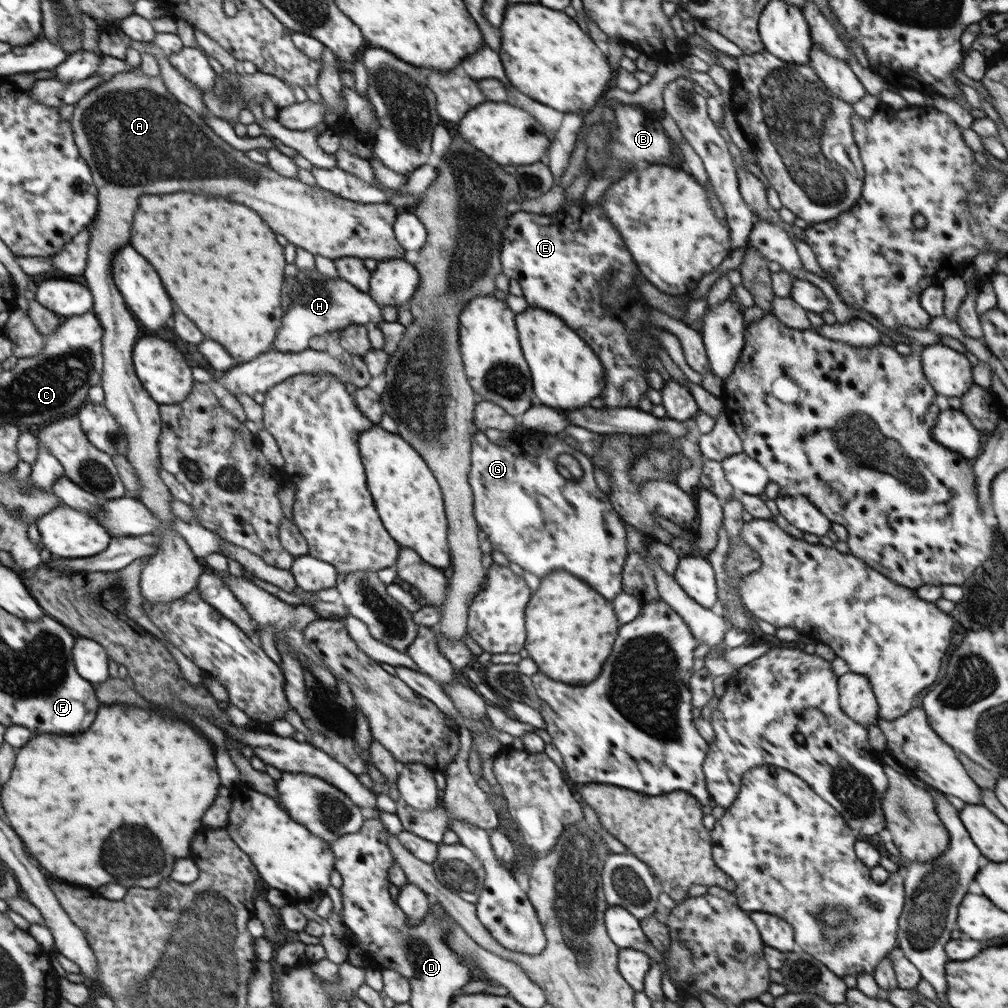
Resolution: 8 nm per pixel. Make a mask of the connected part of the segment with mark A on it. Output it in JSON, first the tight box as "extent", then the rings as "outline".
{"extent":[70,67,405,524],"outline":[[[129,67],[124,72],[110,75],[98,88],[92,88],[84,98],[76,102],[70,122],[72,132],[75,133],[75,144],[86,160],[92,172],[92,180],[98,189],[98,211],[95,220],[88,226],[92,227],[93,231],[87,250],[86,269],[81,279],[88,284],[92,296],[95,296],[94,313],[99,317],[100,324],[104,325],[103,404],[111,410],[116,422],[123,428],[124,436],[127,436],[128,452],[125,457],[135,470],[141,486],[139,501],[144,503],[158,520],[171,524],[176,519],[171,509],[173,496],[158,475],[159,439],[162,437],[163,421],[159,414],[159,404],[143,387],[135,366],[132,366],[132,348],[135,348],[140,328],[134,316],[128,312],[123,293],[119,291],[114,278],[114,256],[124,244],[130,242],[130,220],[134,218],[134,212],[138,208],[138,196],[170,194],[178,190],[190,190],[194,194],[228,196],[230,200],[248,204],[248,208],[256,208],[256,212],[260,212],[260,216],[268,220],[268,226],[274,232],[286,236],[290,244],[333,261],[342,257],[374,258],[377,261],[404,259],[405,248],[398,242],[393,231],[396,217],[399,215],[395,207],[389,203],[354,203],[320,188],[317,184],[309,185],[294,178],[281,176],[269,168],[268,164],[252,162],[244,152],[232,148],[228,142],[216,136],[199,113],[186,106],[170,91],[161,75],[150,77],[144,75],[140,69],[134,70]]]}

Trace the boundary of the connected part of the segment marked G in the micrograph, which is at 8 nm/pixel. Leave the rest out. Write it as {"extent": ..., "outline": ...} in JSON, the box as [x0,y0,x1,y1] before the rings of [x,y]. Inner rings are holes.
{"extent":[468,429,630,600],"outline":[[[529,429],[527,435],[516,435],[510,445],[492,443],[483,431],[477,431],[471,444],[471,469],[468,482],[473,492],[473,513],[482,532],[493,550],[506,556],[509,562],[538,578],[544,578],[552,570],[562,570],[574,574],[592,586],[606,600],[616,598],[623,592],[623,566],[630,553],[626,542],[626,528],[621,516],[614,510],[609,497],[594,481],[592,461],[582,451],[574,449],[556,434],[545,434]],[[569,454],[578,458],[584,466],[584,478],[574,482],[566,480],[556,470],[556,458]]]}

